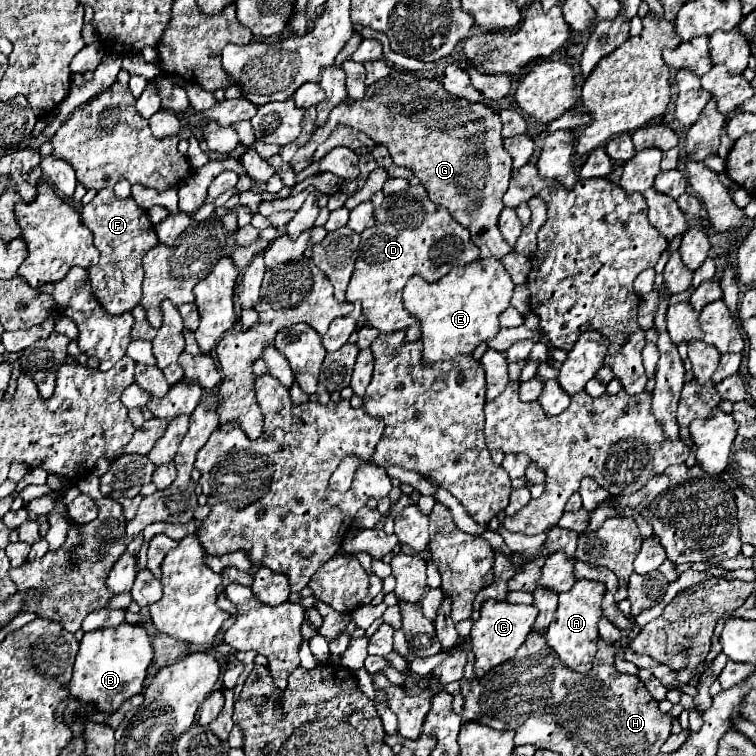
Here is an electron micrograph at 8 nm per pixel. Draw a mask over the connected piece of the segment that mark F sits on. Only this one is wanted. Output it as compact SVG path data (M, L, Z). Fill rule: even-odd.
M103 189L95 195L95 199L89 205L81 207L79 215L83 225L87 225L87 229L93 233L95 247L101 253L99 263L89 267L93 295L109 315L121 315L125 311L131 311L141 299L141 259L149 249L157 245L155 229L147 217L147 211L137 207L137 203L131 197L115 199L113 189Z

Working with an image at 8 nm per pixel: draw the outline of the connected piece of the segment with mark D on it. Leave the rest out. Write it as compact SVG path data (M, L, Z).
M409 187L403 193L385 197L375 217L375 225L361 233L359 259L345 291L345 301L361 301L363 317L369 327L381 333L403 331L417 323L413 317L407 317L403 309L403 287L407 281L413 275L425 281L437 281L453 267L479 259L479 249L471 241L469 229L457 223L445 207L435 205L421 187Z

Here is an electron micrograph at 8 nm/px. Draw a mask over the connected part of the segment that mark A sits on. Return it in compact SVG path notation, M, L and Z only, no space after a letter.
M577 579L567 593L559 595L559 607L551 625L545 631L545 641L559 655L563 665L567 665L573 671L587 673L591 669L591 661L597 649L595 641L599 637L597 621L601 617L603 595L605 595L605 585L589 579Z

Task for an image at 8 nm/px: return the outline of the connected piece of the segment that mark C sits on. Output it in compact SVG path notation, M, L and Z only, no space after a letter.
M485 601L481 617L473 623L471 645L475 653L475 675L483 677L489 669L513 659L515 651L523 645L529 631L532 631L538 610L533 605L509 605L503 601Z

